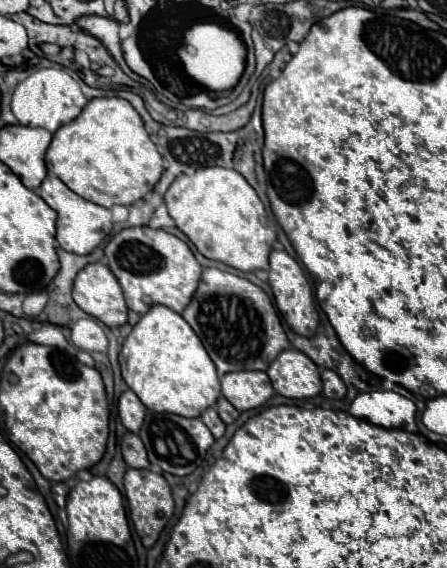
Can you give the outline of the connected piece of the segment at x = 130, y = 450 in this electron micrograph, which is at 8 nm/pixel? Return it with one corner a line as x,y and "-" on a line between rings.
126,433
122,437
122,455
124,455
124,461
128,463
128,467
134,467
134,469
148,469
148,455
146,455
146,449
144,449
144,443
140,441
140,437
136,433

